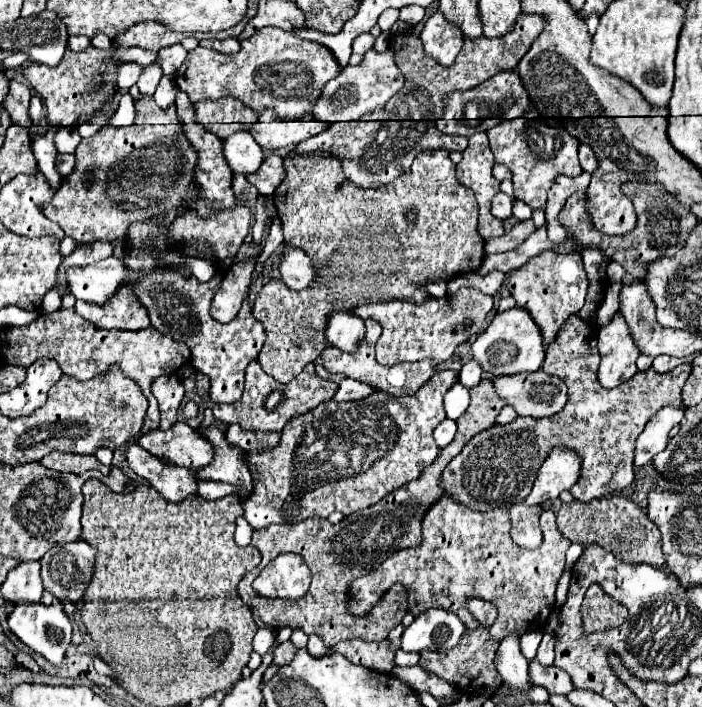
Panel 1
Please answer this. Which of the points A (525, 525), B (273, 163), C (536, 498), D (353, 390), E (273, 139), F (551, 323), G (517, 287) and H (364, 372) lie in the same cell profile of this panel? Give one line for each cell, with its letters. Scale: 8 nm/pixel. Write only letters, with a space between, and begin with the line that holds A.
A
B
C
D
E
F G
H

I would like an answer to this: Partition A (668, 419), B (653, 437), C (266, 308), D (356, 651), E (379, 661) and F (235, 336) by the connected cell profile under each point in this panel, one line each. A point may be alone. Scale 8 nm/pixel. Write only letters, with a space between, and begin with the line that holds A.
A B
C
D E
F

